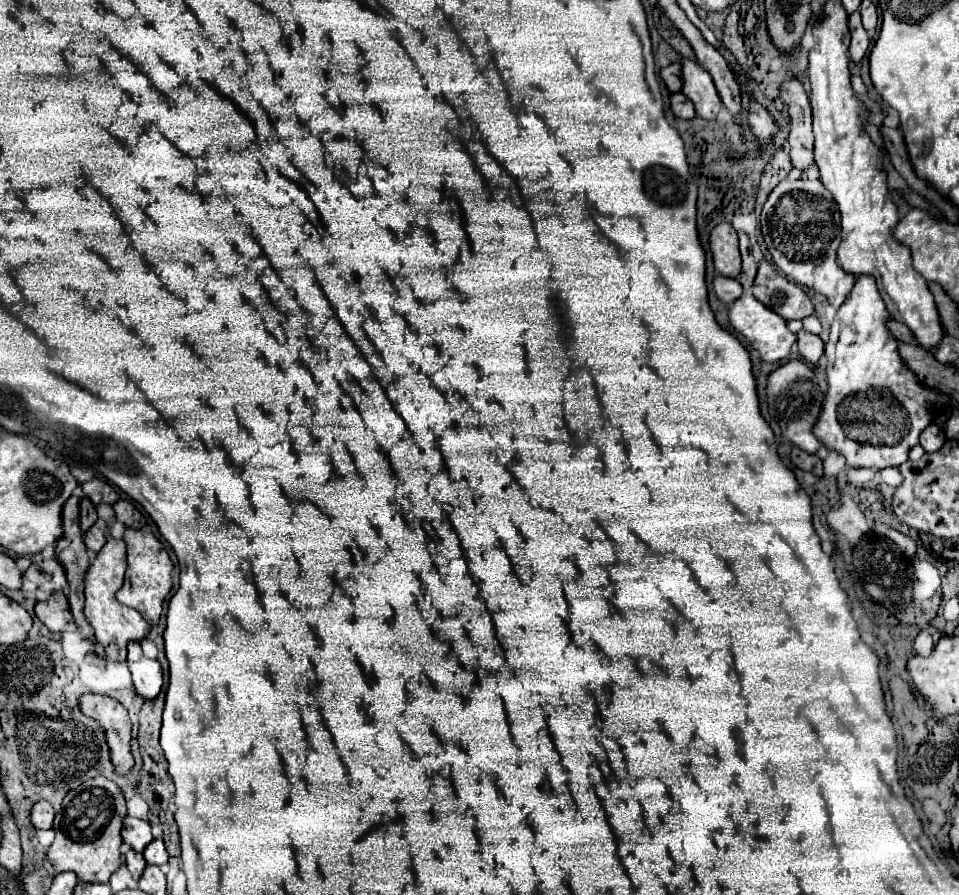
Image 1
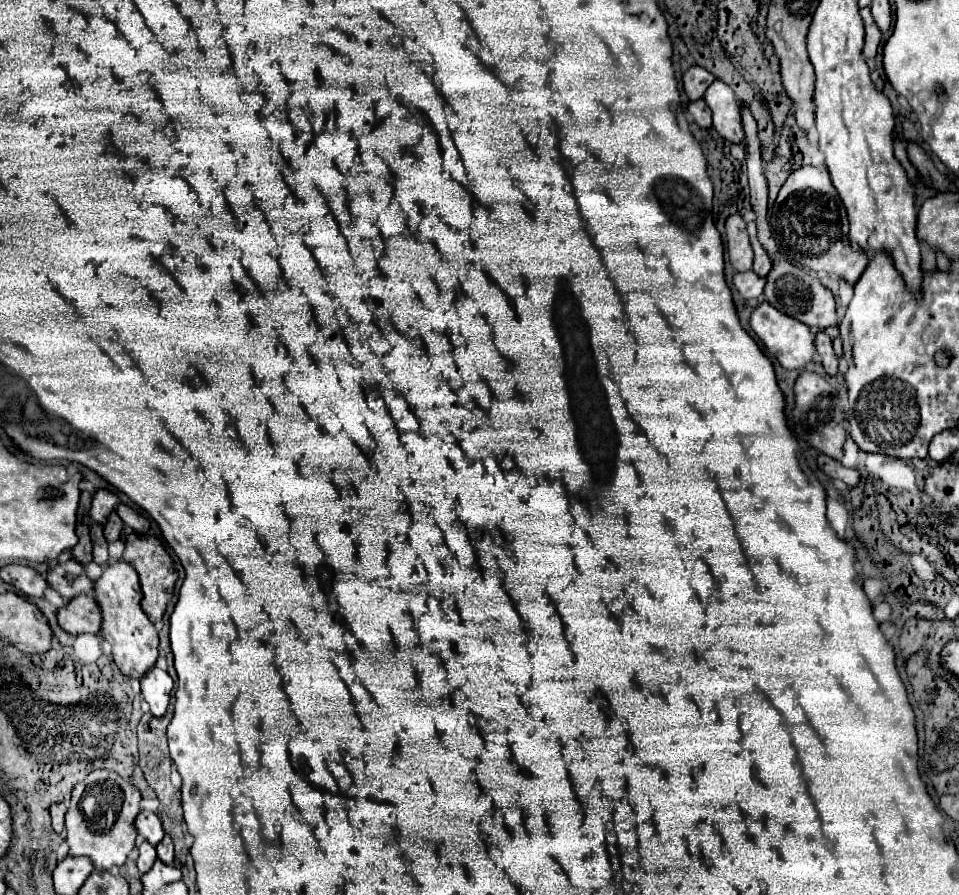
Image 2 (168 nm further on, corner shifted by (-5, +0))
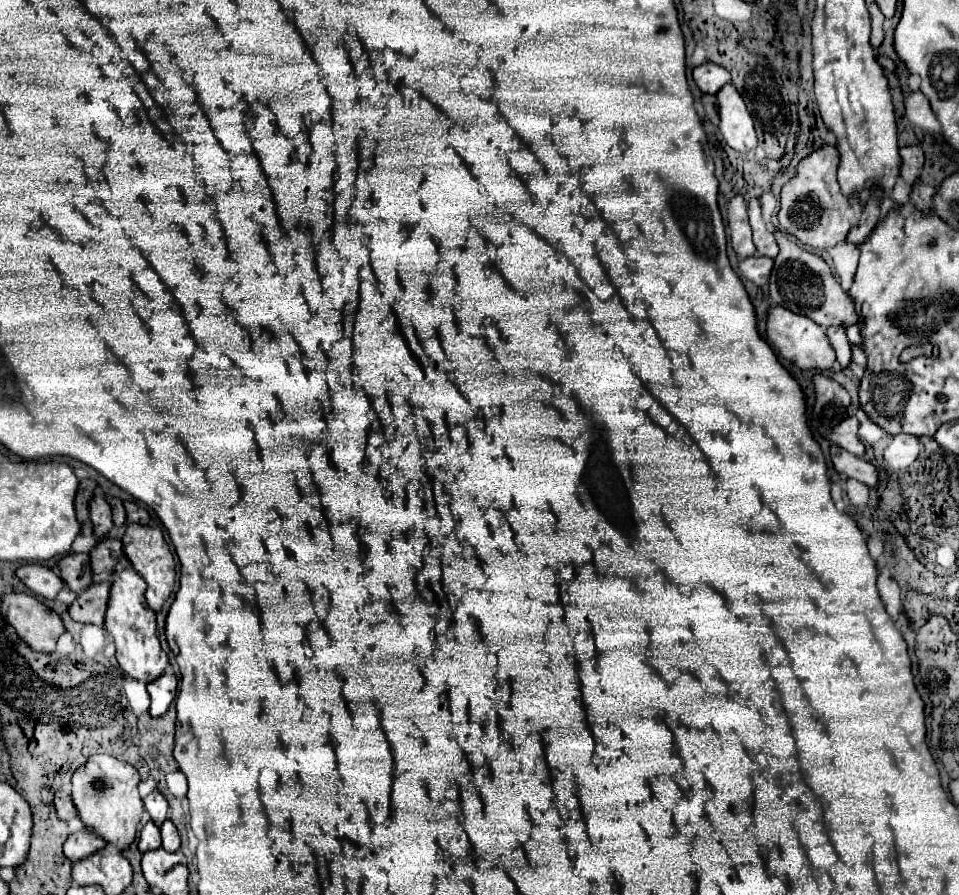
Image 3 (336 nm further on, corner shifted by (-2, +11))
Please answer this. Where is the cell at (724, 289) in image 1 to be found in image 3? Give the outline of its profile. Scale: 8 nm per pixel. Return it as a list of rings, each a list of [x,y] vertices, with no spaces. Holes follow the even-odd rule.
[[[751,255],[751,257],[743,259],[743,261],[739,261],[739,273],[743,277],[747,277],[749,281],[753,281],[755,285],[759,285],[759,287],[767,285],[771,269],[773,269],[773,259],[771,257]]]

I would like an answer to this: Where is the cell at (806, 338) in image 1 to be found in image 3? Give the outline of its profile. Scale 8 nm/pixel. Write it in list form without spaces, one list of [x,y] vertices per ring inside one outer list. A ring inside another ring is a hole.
[[[831,327],[827,331],[827,337],[829,337],[829,341],[831,341],[831,345],[833,345],[835,353],[837,353],[837,361],[841,363],[841,367],[843,369],[849,367],[849,363],[851,363],[851,343],[849,343],[849,339],[845,335],[845,329]]]

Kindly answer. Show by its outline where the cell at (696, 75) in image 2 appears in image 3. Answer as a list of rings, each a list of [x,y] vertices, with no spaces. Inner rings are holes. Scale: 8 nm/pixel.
[[[703,63],[701,67],[693,69],[693,79],[703,93],[713,93],[715,95],[717,89],[721,89],[721,85],[731,83],[731,73],[727,69],[723,69],[721,65]]]

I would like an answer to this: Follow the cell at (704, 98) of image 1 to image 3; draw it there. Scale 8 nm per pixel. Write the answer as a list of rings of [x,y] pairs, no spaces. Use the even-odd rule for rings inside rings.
[[[725,85],[719,93],[719,129],[727,141],[727,145],[735,151],[747,153],[757,147],[757,135],[753,127],[753,119],[743,103],[743,97],[735,89],[735,85]]]

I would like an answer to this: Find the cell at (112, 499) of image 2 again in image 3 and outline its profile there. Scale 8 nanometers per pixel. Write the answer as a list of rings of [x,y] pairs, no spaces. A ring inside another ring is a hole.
[[[97,493],[91,501],[91,521],[93,521],[93,535],[95,535],[95,541],[103,541],[111,527],[113,527],[113,519],[111,519],[111,507],[105,499],[103,493]]]

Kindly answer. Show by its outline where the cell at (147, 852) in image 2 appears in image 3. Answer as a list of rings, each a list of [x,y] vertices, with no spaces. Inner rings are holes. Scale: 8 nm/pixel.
[[[149,821],[139,833],[139,851],[145,853],[151,849],[159,849],[159,847],[161,847],[161,831],[153,821]]]

